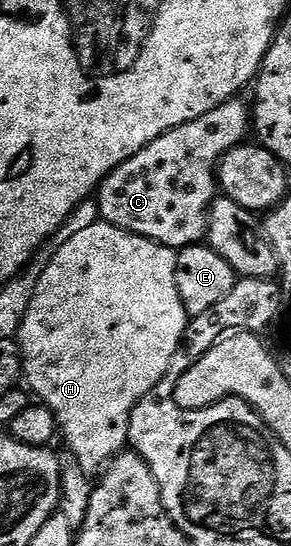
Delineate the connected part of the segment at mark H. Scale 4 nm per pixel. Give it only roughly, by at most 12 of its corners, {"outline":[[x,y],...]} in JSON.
{"outline":[[61,240],[18,344],[99,474],[177,360],[177,250]]}

